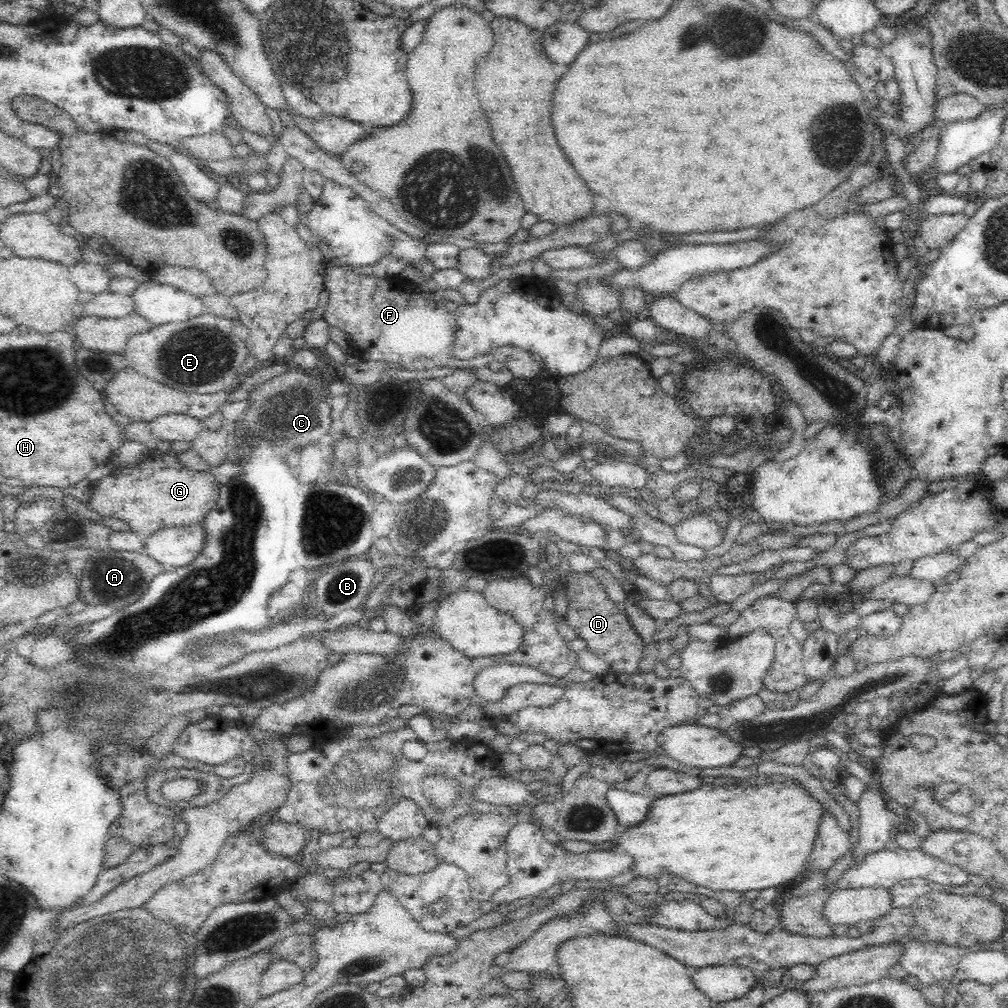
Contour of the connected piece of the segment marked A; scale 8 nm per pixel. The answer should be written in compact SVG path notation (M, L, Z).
M109 548L91 551L81 570L81 575L78 576L77 597L83 600L86 605L107 604L108 606L120 608L120 606L128 604L126 600L130 600L130 598L136 600L136 598L142 596L144 591L148 590L150 580L167 569L145 552L142 554L115 551Z

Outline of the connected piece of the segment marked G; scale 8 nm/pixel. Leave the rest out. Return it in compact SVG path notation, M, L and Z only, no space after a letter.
M148 453L148 458L146 458L146 460L144 460L140 466L126 466L126 468L122 468L122 470L114 468L111 474L98 481L96 489L92 492L88 502L86 502L86 506L88 506L89 510L97 513L100 518L118 518L118 520L124 520L126 524L130 525L132 531L140 534L142 537L150 536L162 528L188 526L193 525L194 523L201 523L202 518L208 514L208 510L210 510L212 507L214 507L214 504L216 504L220 485L214 479L214 476L206 473L206 471L188 470L188 468L184 467L180 461L178 461L177 455L178 453L176 455L174 455L174 453Z

